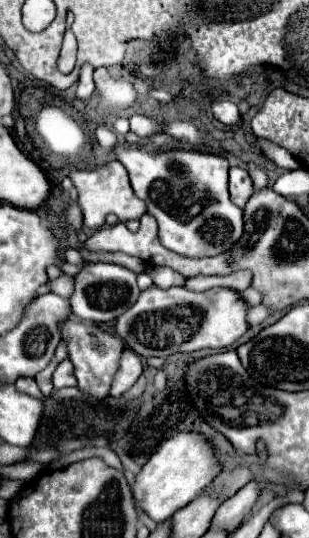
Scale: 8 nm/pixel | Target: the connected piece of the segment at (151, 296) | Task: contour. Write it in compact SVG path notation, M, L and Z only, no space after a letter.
M151 285L149 289L141 291L137 303L129 307L121 317L115 319L115 335L123 339L123 343L133 349L141 357L169 357L173 353L191 353L199 349L223 349L231 347L245 331L247 331L247 315L249 307L239 297L239 291L219 287L209 291L191 291L187 287L171 287L161 289L157 285Z

